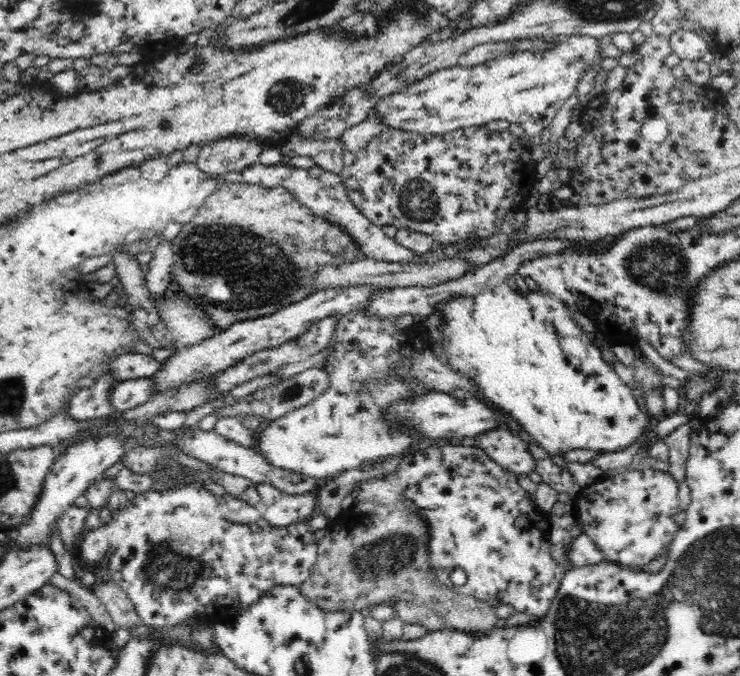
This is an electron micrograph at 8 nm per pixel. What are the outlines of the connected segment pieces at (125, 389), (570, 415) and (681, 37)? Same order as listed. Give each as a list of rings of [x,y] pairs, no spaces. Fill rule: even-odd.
[[[153,377],[125,380],[118,384],[118,388],[114,388],[111,404],[123,412],[144,404],[159,392]]]
[[[509,284],[504,285],[501,288],[495,288],[494,291],[486,291],[485,293],[479,293],[476,297],[456,297],[445,303],[440,303],[434,317],[432,318],[433,324],[429,330],[435,331],[442,337],[445,337],[447,342],[447,351],[450,354],[449,365],[459,373],[467,376],[472,381],[475,381],[480,389],[482,389],[482,395],[486,396],[486,400],[492,406],[495,406],[507,415],[507,418],[511,421],[513,427],[521,429],[525,436],[538,448],[543,455],[549,455],[550,457],[557,457],[560,455],[571,454],[578,450],[584,450],[585,452],[592,452],[593,454],[607,453],[607,452],[620,452],[626,450],[632,443],[644,440],[647,430],[653,426],[656,419],[653,416],[648,415],[646,409],[640,406],[640,403],[635,399],[632,390],[619,378],[618,373],[612,369],[608,361],[604,361],[604,354],[601,347],[601,343],[598,338],[598,333],[588,334],[582,331],[582,328],[578,327],[579,324],[571,316],[571,312],[562,301],[558,300],[558,297],[550,296],[548,293],[532,293],[526,292],[523,289],[522,292],[514,292],[514,288],[509,287]],[[499,292],[510,292],[507,295],[507,299],[503,300],[504,306],[501,307],[501,301],[499,298]]]
[[[680,28],[670,34],[673,58],[688,65],[696,65],[709,51],[708,43],[693,30]]]

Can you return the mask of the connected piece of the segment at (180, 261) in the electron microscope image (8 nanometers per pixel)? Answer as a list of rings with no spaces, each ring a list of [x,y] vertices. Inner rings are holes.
[[[221,181],[206,189],[202,200],[186,208],[186,212],[185,219],[178,226],[178,232],[170,236],[173,250],[172,281],[174,287],[186,294],[189,299],[200,301],[205,312],[216,322],[216,327],[222,330],[239,321],[272,315],[285,306],[300,302],[308,295],[312,295],[316,292],[314,280],[319,268],[324,266],[338,268],[348,262],[358,262],[366,258],[353,238],[339,224],[316,216],[302,203],[302,199],[284,187],[268,188],[263,184]],[[216,206],[226,206],[226,220],[216,218],[218,216]],[[230,288],[236,292],[236,298],[244,298],[244,294],[250,294],[250,298],[272,298],[272,300],[232,300]]]

